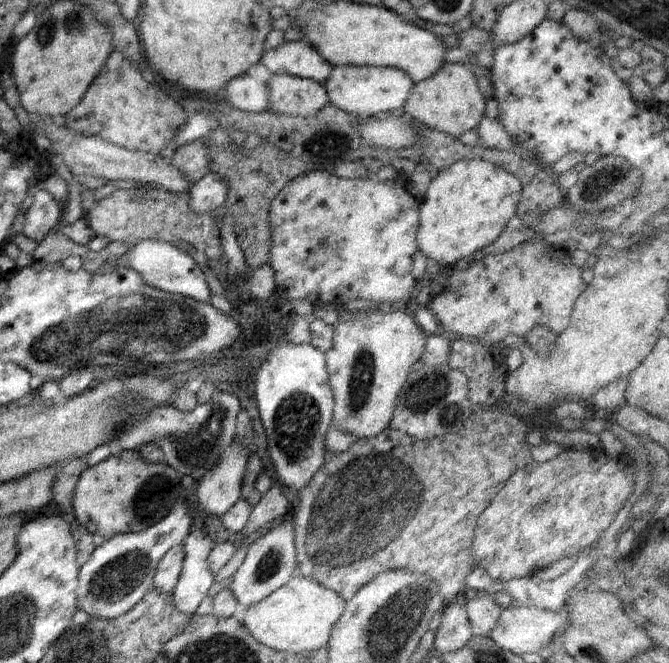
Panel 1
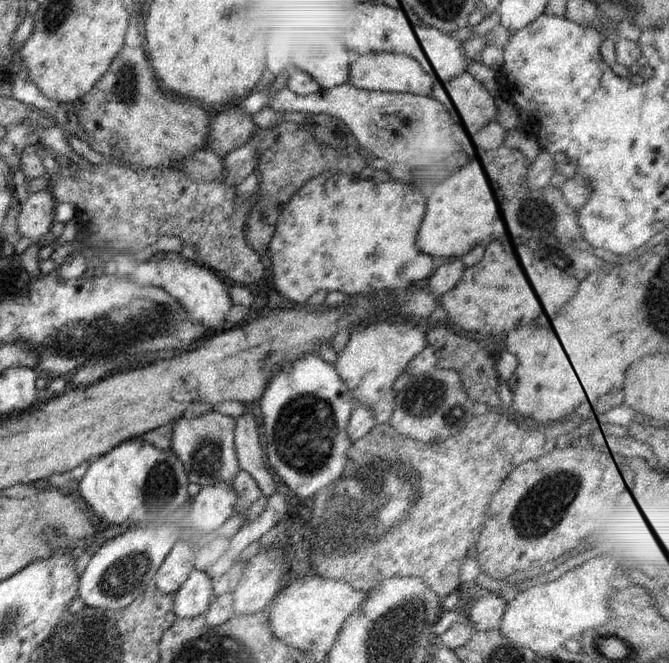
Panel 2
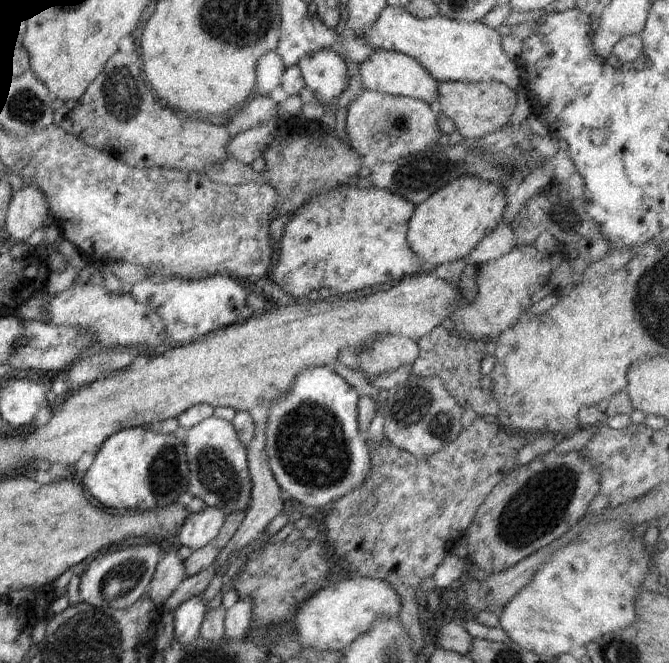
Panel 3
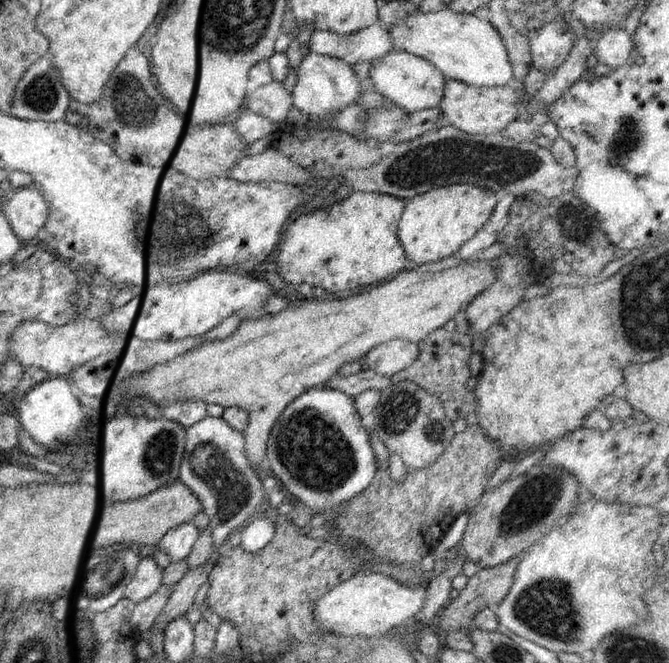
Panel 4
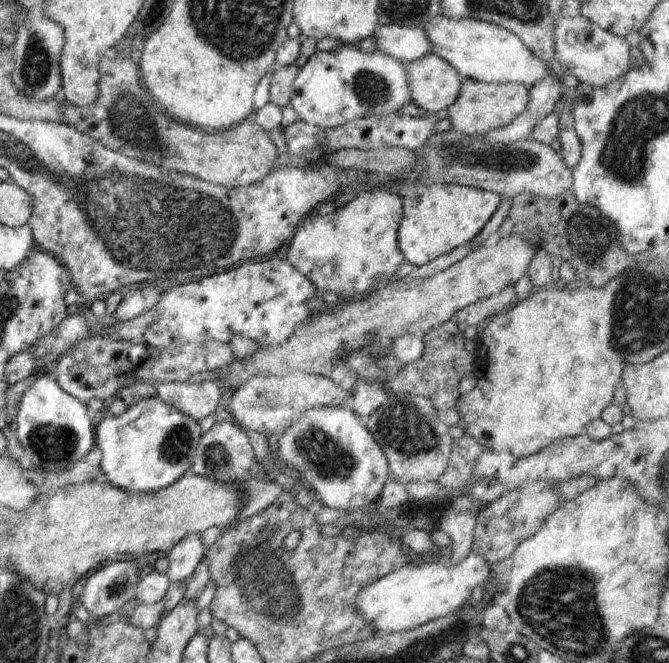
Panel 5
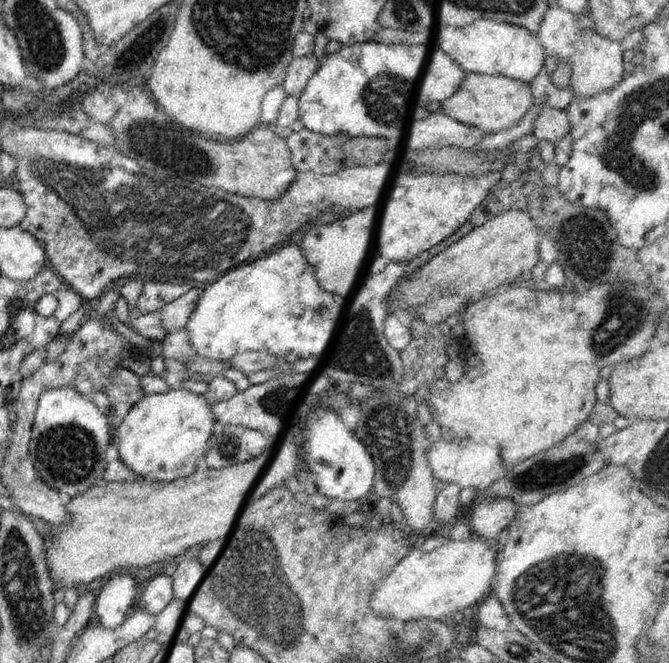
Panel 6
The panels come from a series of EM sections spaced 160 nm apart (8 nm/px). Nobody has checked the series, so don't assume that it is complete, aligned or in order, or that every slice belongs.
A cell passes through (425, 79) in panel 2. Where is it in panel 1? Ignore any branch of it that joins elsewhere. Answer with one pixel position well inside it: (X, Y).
(364, 91)

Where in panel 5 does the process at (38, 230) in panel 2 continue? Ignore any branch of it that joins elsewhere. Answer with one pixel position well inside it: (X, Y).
(12, 206)

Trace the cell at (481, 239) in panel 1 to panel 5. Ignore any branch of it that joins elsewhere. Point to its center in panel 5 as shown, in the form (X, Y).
(435, 219)

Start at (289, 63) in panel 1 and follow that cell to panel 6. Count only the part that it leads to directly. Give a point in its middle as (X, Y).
(394, 92)

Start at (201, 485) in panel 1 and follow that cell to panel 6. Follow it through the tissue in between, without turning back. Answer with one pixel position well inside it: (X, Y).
(189, 577)

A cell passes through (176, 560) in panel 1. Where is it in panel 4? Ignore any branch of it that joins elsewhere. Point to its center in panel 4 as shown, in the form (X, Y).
(149, 576)

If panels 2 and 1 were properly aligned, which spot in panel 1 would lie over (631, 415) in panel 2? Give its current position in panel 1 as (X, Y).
(634, 413)

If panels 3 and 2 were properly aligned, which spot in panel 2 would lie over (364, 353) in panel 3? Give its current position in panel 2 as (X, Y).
(370, 350)

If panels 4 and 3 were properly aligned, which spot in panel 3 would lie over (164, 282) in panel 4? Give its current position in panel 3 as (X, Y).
(175, 284)

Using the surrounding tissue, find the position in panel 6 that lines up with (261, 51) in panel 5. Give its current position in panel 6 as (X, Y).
(270, 55)

